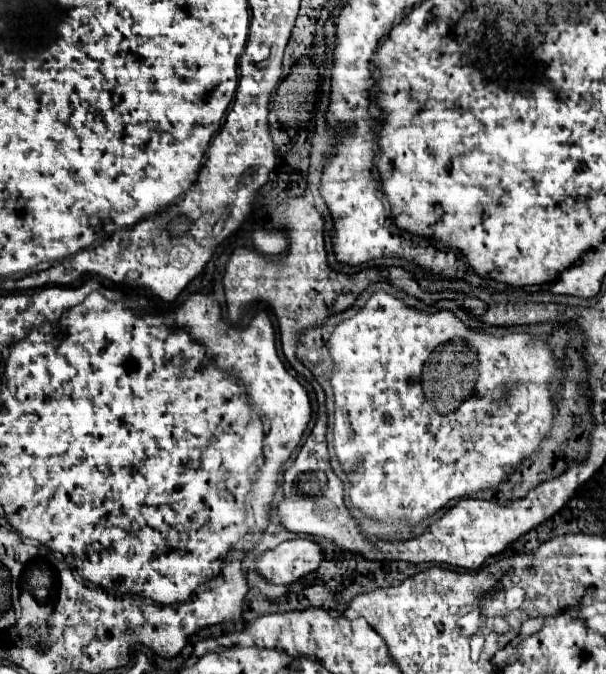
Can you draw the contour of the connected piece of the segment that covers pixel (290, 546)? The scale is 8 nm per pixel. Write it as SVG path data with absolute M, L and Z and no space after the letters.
M310 539L284 541L272 551L264 551L254 559L254 569L260 577L274 585L290 585L300 577L318 569L324 559L320 547Z

